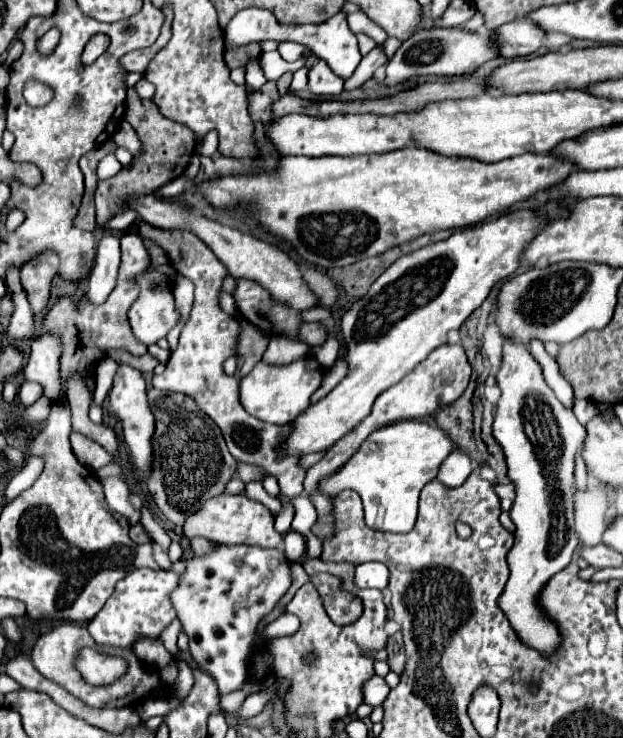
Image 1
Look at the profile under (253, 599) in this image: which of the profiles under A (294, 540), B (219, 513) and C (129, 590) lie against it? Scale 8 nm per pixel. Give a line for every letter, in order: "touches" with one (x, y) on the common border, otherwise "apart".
A: touches (285, 555)
B: touches (246, 544)
C: touches (170, 598)

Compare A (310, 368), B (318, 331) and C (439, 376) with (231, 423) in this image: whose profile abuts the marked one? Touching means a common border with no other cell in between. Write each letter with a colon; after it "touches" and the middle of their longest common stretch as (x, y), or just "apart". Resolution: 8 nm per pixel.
A: touches (273, 423)
B: apart
C: touches (304, 480)

